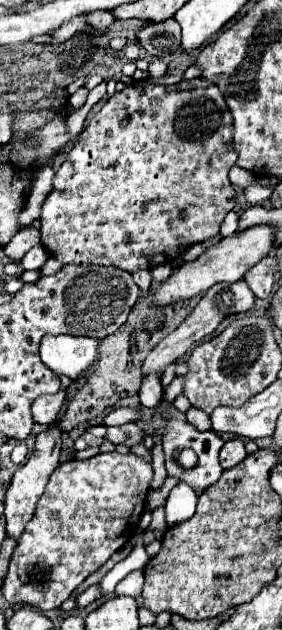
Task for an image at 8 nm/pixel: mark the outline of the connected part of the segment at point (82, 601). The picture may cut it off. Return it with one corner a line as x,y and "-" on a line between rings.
95,585
95,587
89,587
89,589
83,591
81,595
77,595
77,599
75,599
75,609
85,609
85,607
87,607
89,603
93,603
97,597
101,597
97,585

